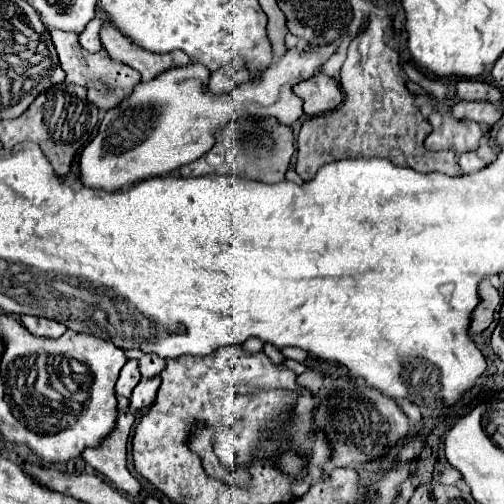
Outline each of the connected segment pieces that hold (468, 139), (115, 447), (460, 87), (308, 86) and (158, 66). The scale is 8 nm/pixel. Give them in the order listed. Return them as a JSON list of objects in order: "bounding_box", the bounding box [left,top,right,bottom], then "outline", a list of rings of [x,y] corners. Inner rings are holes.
[{"bounding_box":[425,113,483,153],"outline":[[[431,113],[429,123],[433,125],[431,135],[425,139],[425,147],[431,151],[451,149],[455,153],[475,151],[483,137],[477,123],[463,123],[453,119],[449,113]]]},{"bounding_box":[83,399,141,495],"outline":[[[119,399],[119,421],[115,431],[103,441],[101,447],[85,449],[83,459],[89,463],[97,473],[105,475],[121,493],[139,495],[141,483],[131,475],[127,469],[127,437],[133,427],[133,413],[129,411],[129,399]]]},{"bounding_box":[457,79,501,103],"outline":[[[461,79],[457,83],[457,93],[465,101],[489,101],[489,103],[501,103],[501,91],[493,85],[481,83],[481,81],[469,81]]]},{"bounding_box":[293,73,343,117],"outline":[[[315,73],[313,77],[297,83],[293,93],[303,99],[303,111],[309,117],[333,111],[343,101],[343,93],[335,79],[325,73]]]},{"bounding_box":[101,23,191,81],"outline":[[[107,23],[101,31],[101,43],[107,49],[107,53],[125,65],[131,65],[141,73],[143,81],[151,81],[157,75],[165,73],[173,67],[191,65],[191,57],[183,51],[171,51],[171,53],[151,53],[133,41],[129,41],[123,33],[119,33],[111,23]]]}]

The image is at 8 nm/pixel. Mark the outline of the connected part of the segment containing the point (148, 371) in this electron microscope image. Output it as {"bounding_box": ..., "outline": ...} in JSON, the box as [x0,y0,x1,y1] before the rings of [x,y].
{"bounding_box":[139,353,165,379],"outline":[[[149,353],[149,355],[143,355],[139,359],[139,367],[141,367],[141,377],[149,379],[149,377],[159,375],[165,369],[165,361],[161,357],[155,357]]]}

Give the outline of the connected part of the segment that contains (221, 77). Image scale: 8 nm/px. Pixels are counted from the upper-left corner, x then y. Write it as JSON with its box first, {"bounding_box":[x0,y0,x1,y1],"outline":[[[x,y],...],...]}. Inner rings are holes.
{"bounding_box":[209,59,251,95],"outline":[[[235,59],[231,65],[211,73],[209,77],[209,89],[211,93],[215,95],[223,95],[223,93],[229,93],[235,85],[239,83],[245,83],[247,79],[251,79],[251,73],[245,69],[245,63],[243,59]]]}

